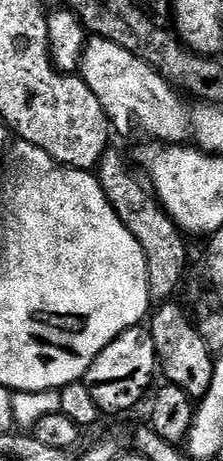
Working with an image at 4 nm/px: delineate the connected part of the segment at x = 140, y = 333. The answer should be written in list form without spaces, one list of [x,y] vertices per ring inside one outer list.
[[[146,327],[125,330],[89,366],[85,383],[89,394],[93,394],[93,402],[97,402],[100,413],[127,412],[152,387],[151,379],[157,376],[157,357],[155,355],[155,339]]]

